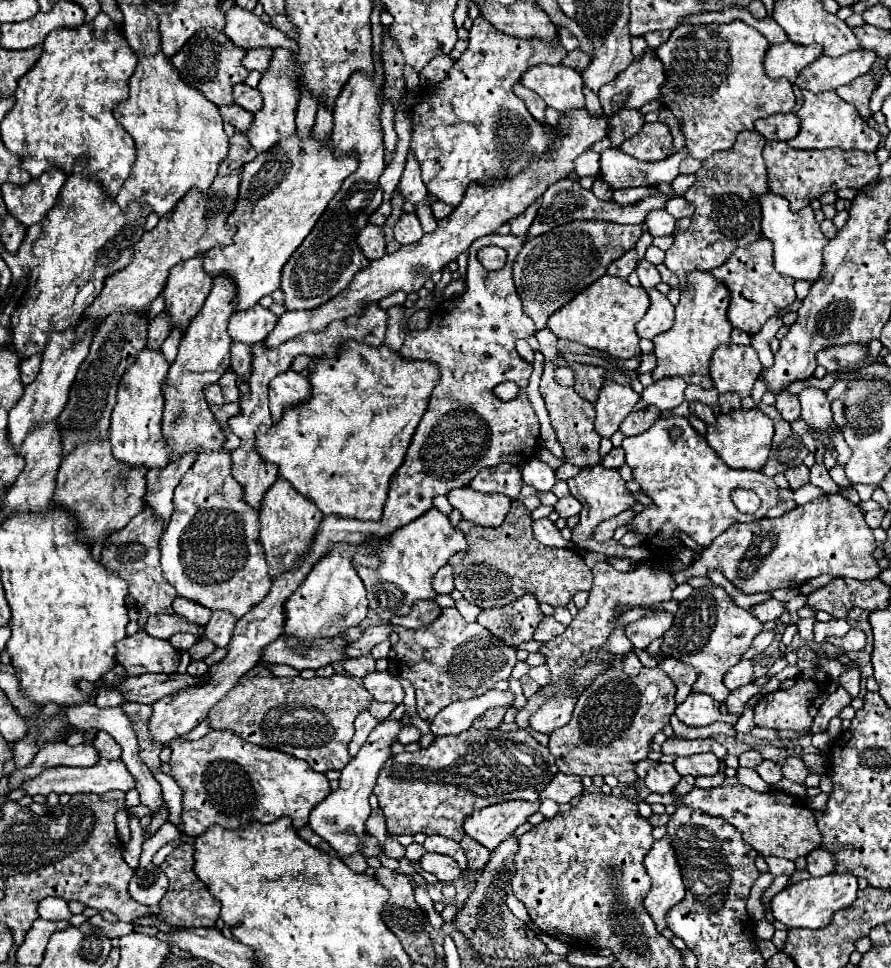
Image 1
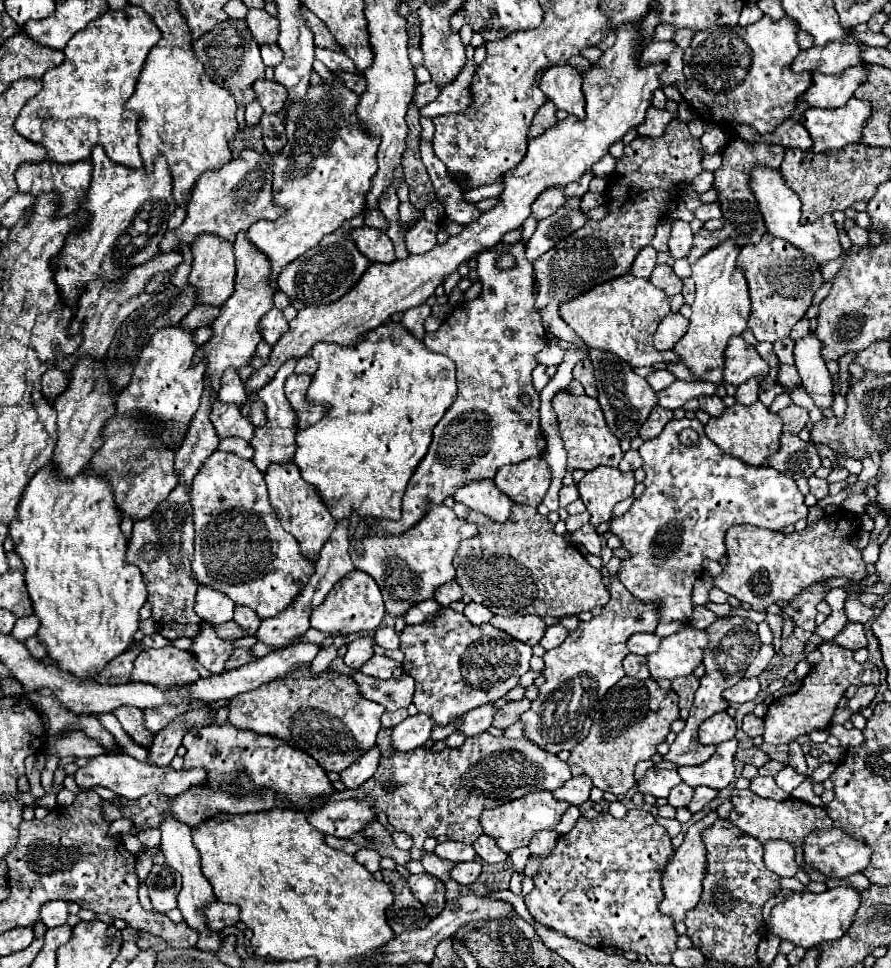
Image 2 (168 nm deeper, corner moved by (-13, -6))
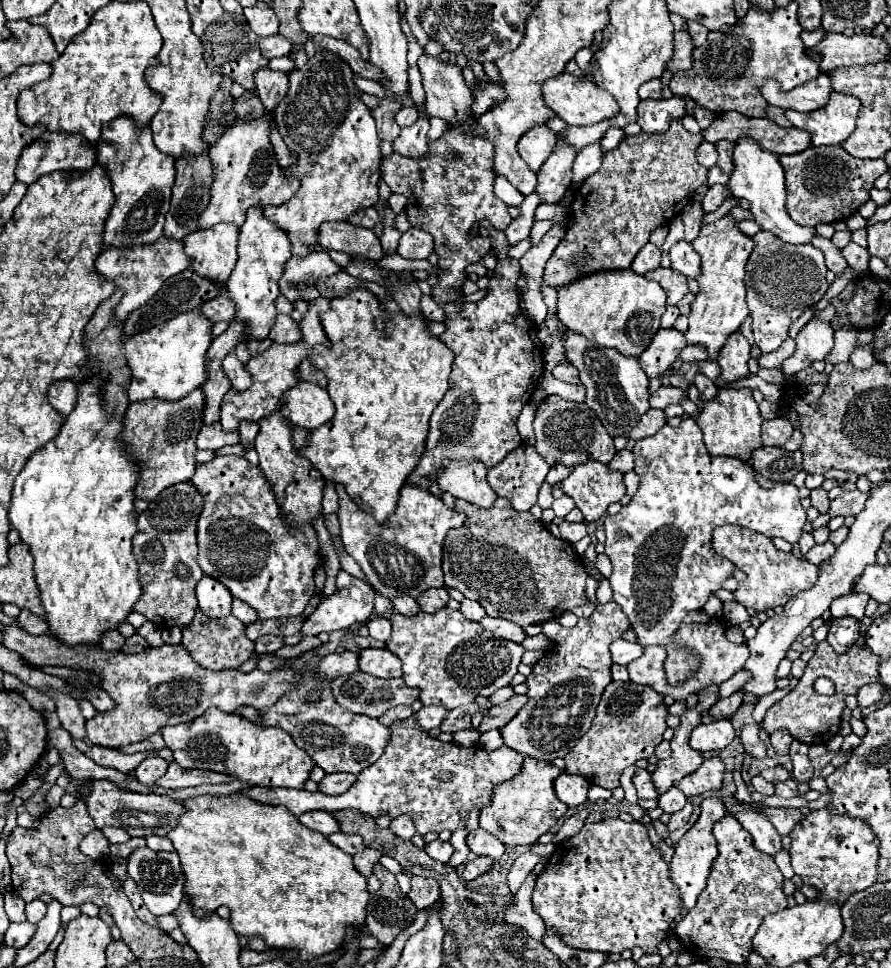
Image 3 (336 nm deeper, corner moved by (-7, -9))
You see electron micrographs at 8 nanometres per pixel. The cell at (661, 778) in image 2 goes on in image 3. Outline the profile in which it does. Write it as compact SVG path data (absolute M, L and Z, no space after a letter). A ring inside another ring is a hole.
M637 769L633 775L633 785L637 789L639 799L657 799L659 793L651 781L651 773L647 769Z

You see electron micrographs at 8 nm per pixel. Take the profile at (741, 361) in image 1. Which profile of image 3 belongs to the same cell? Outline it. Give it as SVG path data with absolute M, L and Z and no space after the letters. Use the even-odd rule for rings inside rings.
M735 331L723 345L723 351L719 351L717 363L721 365L721 377L725 381L735 381L747 377L747 361L749 361L749 351L751 345L749 341L741 335L741 331Z

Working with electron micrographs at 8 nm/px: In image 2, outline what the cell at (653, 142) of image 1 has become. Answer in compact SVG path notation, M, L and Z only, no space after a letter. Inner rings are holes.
M677 118L669 122L663 136L637 136L627 144L623 158L617 160L617 172L609 180L609 214L603 220L589 220L583 228L533 262L535 308L543 310L551 300L561 304L579 298L591 288L627 274L639 250L651 244L655 226L663 218L667 204L677 196L677 184L701 174L701 158L701 142L693 138L687 124Z

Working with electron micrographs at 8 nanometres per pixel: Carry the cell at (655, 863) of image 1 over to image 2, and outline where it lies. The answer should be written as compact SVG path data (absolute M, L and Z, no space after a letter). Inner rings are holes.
M709 812L703 820L695 822L693 826L689 826L689 830L685 832L683 844L673 852L671 860L667 862L667 868L663 870L663 892L665 892L665 898L659 904L659 910L665 916L671 916L675 922L681 922L685 918L685 912L695 908L697 902L699 902L701 880L703 880L703 874L705 874L705 852L707 852L705 846L703 846L703 840L701 840L701 830L711 826L713 820L717 820L717 814Z

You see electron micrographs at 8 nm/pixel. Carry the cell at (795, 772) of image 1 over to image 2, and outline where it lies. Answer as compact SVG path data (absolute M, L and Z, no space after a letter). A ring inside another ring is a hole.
M797 742L789 744L789 766L793 766L793 770L799 772L801 776L809 776L805 754L801 752L801 746Z

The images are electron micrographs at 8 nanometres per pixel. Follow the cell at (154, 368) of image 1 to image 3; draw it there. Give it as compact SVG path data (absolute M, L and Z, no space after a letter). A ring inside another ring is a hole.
M197 307L185 315L177 315L165 323L159 323L147 331L129 337L125 343L125 357L133 371L133 379L127 387L129 401L141 399L181 399L189 391L197 389L205 381L205 353L213 341L213 323Z

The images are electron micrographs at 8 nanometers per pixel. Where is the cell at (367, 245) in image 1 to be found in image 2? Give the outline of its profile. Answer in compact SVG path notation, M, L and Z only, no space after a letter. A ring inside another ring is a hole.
M357 228L353 230L353 240L357 244L357 248L361 250L363 256L367 256L371 262L395 262L395 248L393 248L393 242L391 238L377 230L377 228Z

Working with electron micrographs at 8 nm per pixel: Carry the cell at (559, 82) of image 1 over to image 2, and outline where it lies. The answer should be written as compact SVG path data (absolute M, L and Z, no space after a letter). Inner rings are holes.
M551 66L541 76L543 94L555 102L559 110L565 110L577 118L585 118L585 98L581 92L583 74L573 66Z

